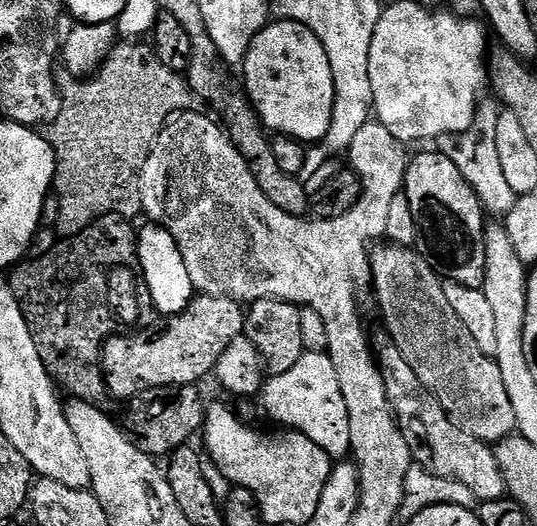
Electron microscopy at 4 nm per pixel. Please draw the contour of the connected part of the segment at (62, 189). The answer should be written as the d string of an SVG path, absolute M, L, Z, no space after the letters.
M146 44L115 45L110 55L102 62L102 67L93 76L85 80L73 78L71 74L65 72L57 75L56 85L58 87L58 96L62 103L54 121L49 123L48 130L50 130L50 134L48 133L48 141L56 160L52 198L53 201L54 198L58 201L58 230L62 238L70 238L72 235L80 233L84 228L88 228L88 224L92 224L96 219L104 217L102 210L108 210L113 214L115 210L118 210L118 206L122 206L122 194L126 194L126 186L130 186L130 174L134 174L134 166L138 166L138 162L142 162L142 154L146 154L146 141L149 141L150 135L154 134L158 129L158 123L162 122L162 118L172 110L187 106L187 104L195 104L196 102L196 95L190 89L185 77L164 68L164 64L160 64L160 60L154 54L153 49L149 45L142 45Z

